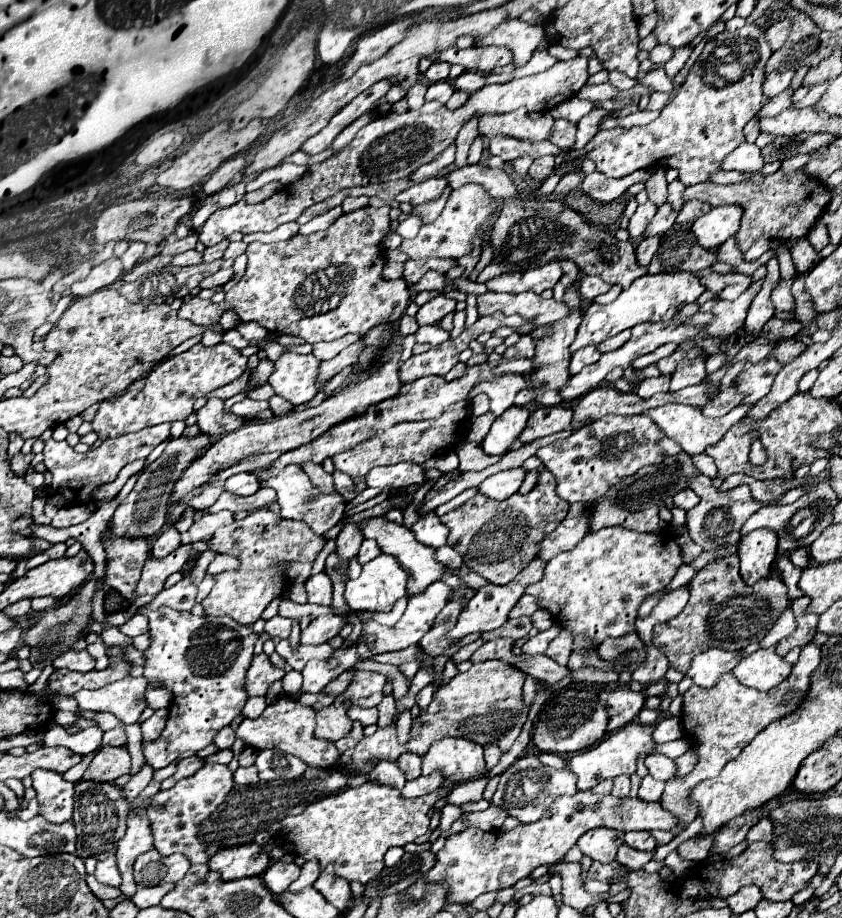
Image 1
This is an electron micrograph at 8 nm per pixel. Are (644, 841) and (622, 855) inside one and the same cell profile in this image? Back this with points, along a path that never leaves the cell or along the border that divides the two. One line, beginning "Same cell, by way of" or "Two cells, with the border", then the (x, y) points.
Two cells, with the border (624, 843), (627, 844), (627, 846), (634, 848), (635, 850), (642, 850), (643, 852), (650, 852), (651, 850), (655, 849)

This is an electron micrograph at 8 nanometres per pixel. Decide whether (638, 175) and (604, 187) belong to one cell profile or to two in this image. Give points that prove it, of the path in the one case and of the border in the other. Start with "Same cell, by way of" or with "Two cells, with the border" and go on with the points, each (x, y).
Same cell, by way of (606, 187)

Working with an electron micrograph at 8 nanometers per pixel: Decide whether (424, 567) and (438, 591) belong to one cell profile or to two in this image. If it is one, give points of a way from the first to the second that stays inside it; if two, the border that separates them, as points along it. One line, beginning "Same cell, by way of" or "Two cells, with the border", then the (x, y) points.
Two cells, with the border (409, 598), (415, 594), (424, 593), (427, 586), (442, 580), (454, 589), (454, 594), (450, 600)

